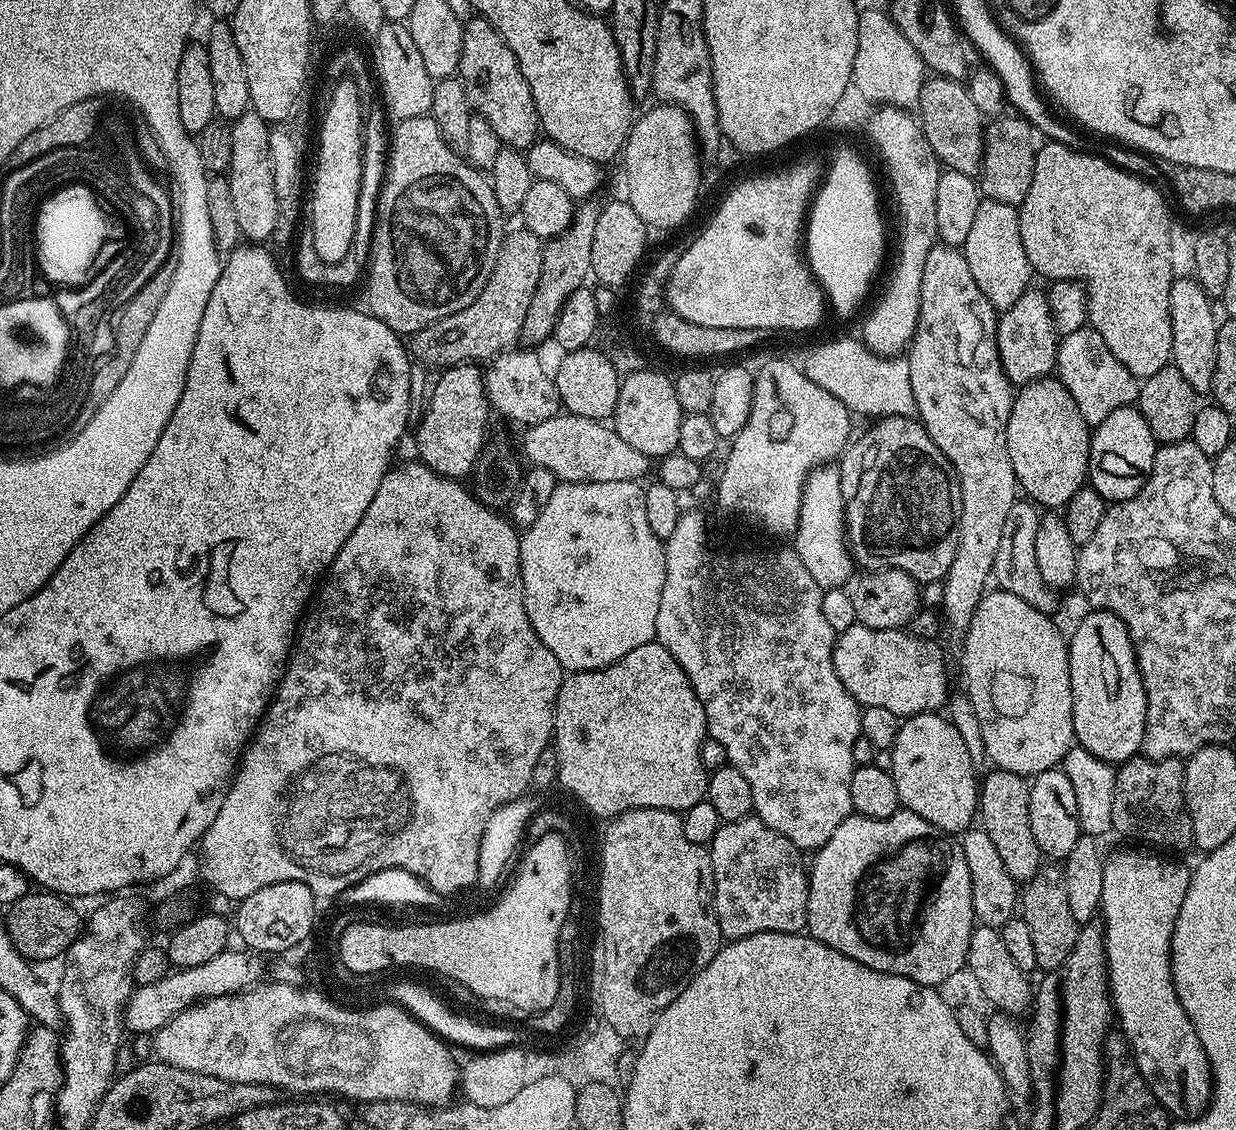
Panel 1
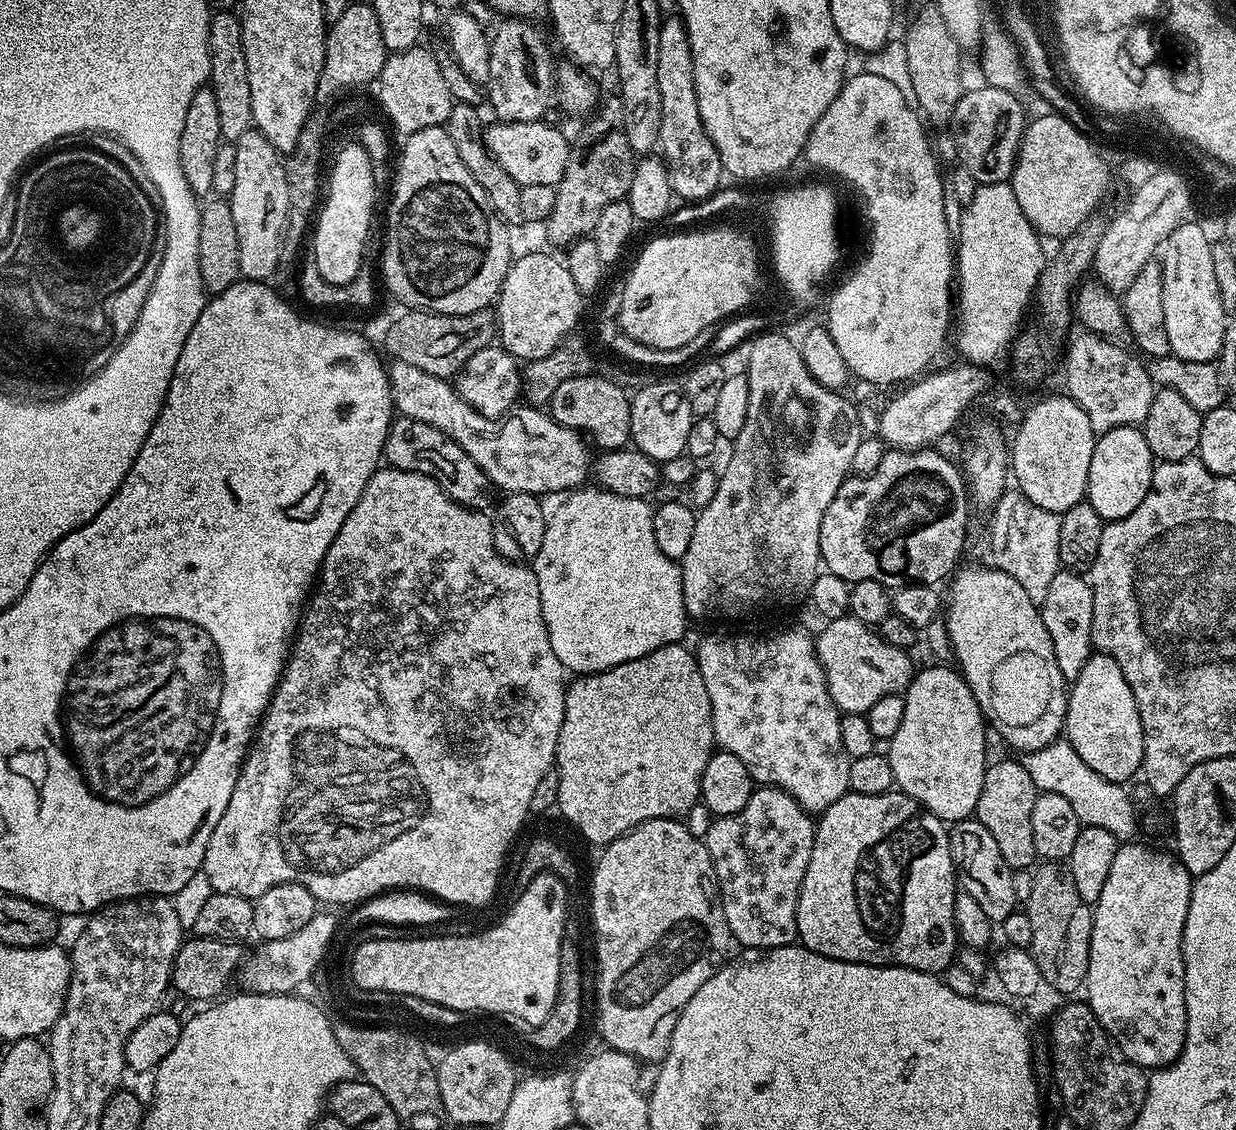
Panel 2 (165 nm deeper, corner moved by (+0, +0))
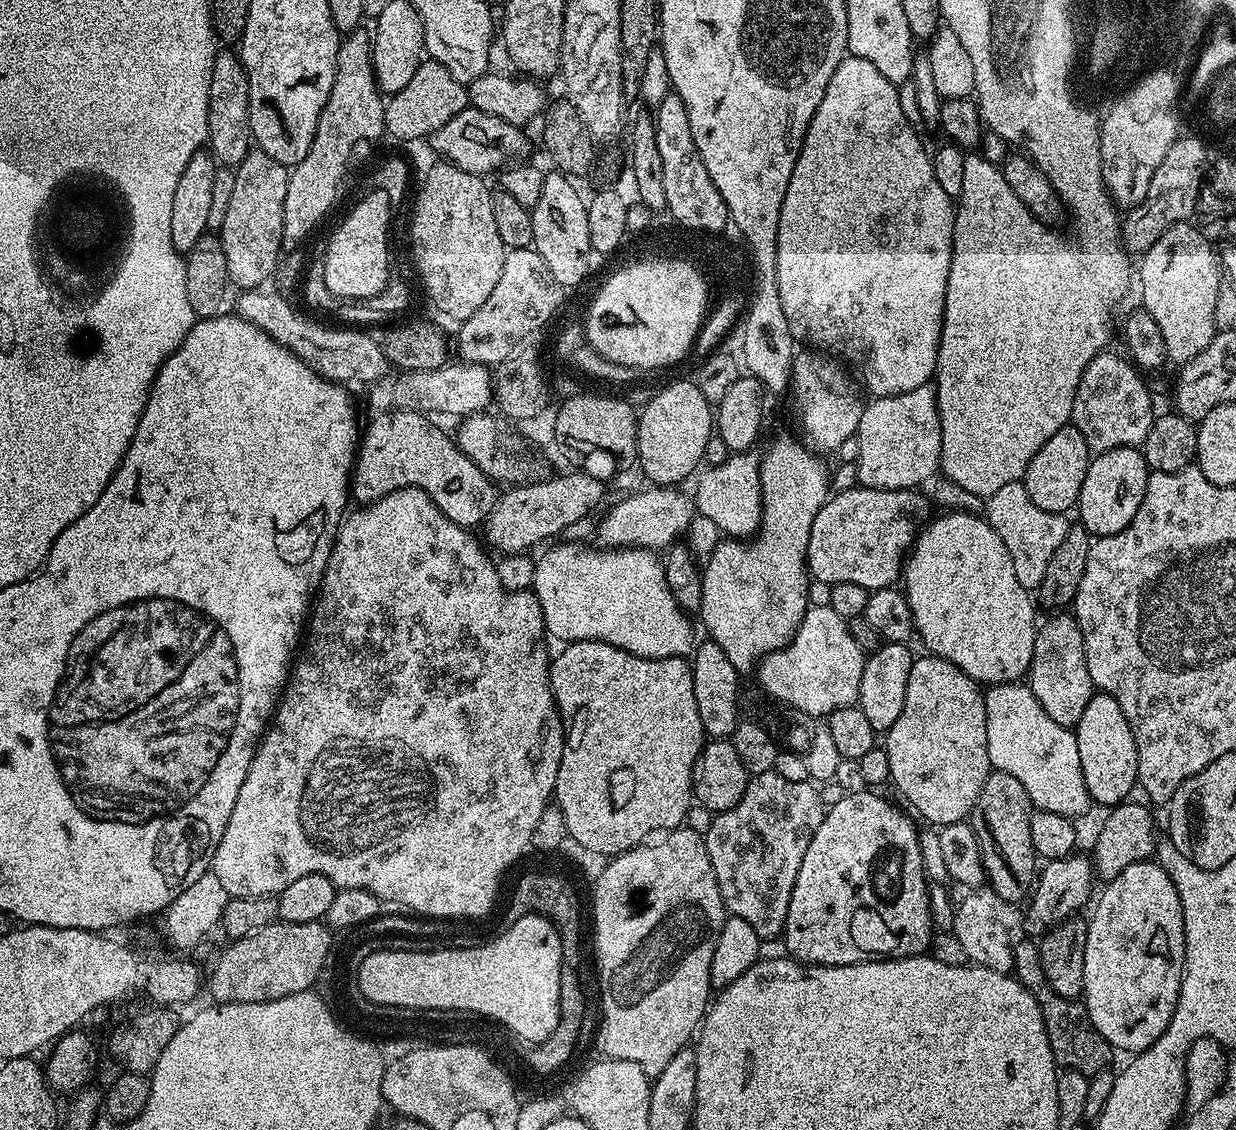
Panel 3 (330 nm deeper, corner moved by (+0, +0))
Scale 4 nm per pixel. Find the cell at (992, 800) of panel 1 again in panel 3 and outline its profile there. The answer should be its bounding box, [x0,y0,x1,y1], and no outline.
[970,771,1038,885]

